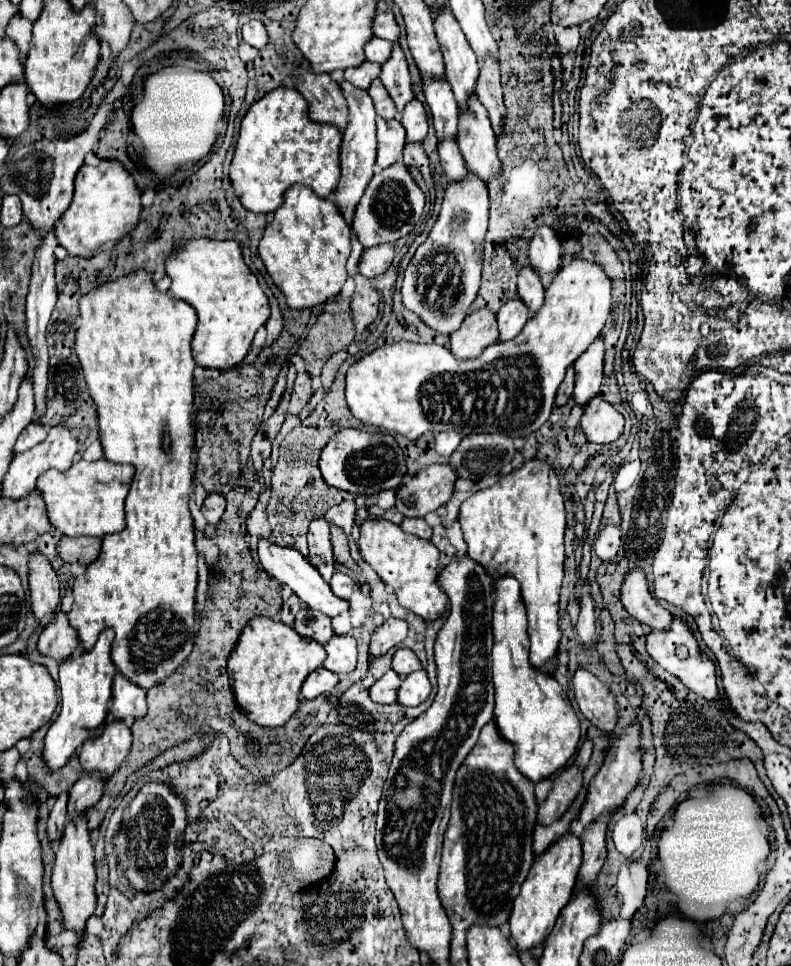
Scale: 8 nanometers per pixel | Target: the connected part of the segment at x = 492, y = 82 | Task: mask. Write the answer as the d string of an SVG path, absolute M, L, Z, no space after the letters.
M496 60L482 62L478 84L476 84L476 96L488 110L492 130L494 130L496 138L500 138L504 132L506 106L504 106L504 96L502 96L502 86L500 86L500 68L498 68Z

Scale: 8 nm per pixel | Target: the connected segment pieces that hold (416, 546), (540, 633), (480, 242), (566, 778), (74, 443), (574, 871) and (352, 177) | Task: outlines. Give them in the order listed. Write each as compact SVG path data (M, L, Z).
M368 518L360 524L358 550L366 564L382 578L386 586L390 586L398 598L398 602L410 612L422 616L424 620L436 620L444 614L448 598L438 588L436 576L438 568L438 552L430 540L422 540L418 536L402 532L398 524L392 524L382 518Z
M536 458L526 460L520 470L500 476L494 486L478 490L464 500L458 522L472 560L482 564L494 580L510 574L520 582L522 600L528 612L530 662L542 672L552 672L552 658L556 656L560 642L558 594L564 576L566 528L566 508L556 470L548 462Z
M476 176L464 184L448 184L440 216L428 234L426 242L418 246L414 258L406 266L402 282L402 302L408 310L418 314L428 328L448 336L460 328L470 312L470 304L478 296L480 272L484 260L484 238L488 228L488 188Z
M586 738L578 750L576 762L558 774L558 778L552 784L552 792L538 806L538 822L542 826L552 824L568 810L574 796L582 788L582 772L588 766L590 756L592 756L592 740Z
M52 426L48 430L48 436L46 436L44 442L40 442L34 448L14 456L14 460L10 464L10 470L8 470L8 476L4 476L4 482L2 482L2 496L8 496L8 498L24 498L24 496L28 496L34 490L36 478L44 470L50 470L50 468L68 470L72 466L72 458L74 458L76 452L78 452L78 440L74 438L72 430L68 426Z
M572 832L558 836L556 842L552 842L548 846L548 850L544 850L542 854L538 854L534 858L534 864L528 872L528 878L524 880L524 884L520 888L520 894L514 900L512 914L508 920L510 932L512 932L518 948L526 950L526 948L538 946L540 942L546 940L560 910L572 898L580 864L582 864L582 842L580 842L580 836L576 836Z
M340 82L344 98L348 102L348 124L344 128L344 140L340 148L340 180L336 190L332 192L332 200L340 208L356 208L362 194L366 192L372 176L374 176L374 164L376 164L376 114L372 98L366 90L360 90L348 82Z

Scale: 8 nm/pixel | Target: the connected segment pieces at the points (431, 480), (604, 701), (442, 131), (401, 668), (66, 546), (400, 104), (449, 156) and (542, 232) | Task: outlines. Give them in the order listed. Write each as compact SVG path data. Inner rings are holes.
M448 464L428 466L426 470L418 472L408 484L402 484L396 490L396 510L402 512L404 516L426 516L428 512L438 510L444 502L450 500L452 490L454 490L454 482L456 482L456 474L450 470Z
M578 668L572 680L574 698L580 712L600 730L612 732L616 726L616 700L608 686L604 686L592 672Z
M424 80L424 94L426 102L430 106L432 118L434 118L434 128L438 140L448 140L456 138L458 134L458 104L452 96L452 90L448 88L446 82L440 80Z
M398 648L396 654L394 654L394 660L392 660L392 668L394 668L394 672L396 672L400 678L404 678L404 676L408 676L410 672L420 670L422 664L420 664L420 660L416 658L416 654L414 654L410 648Z
M62 536L56 546L60 558L68 564L88 566L100 552L100 538L68 538Z
M398 44L394 46L392 60L388 60L382 66L380 80L382 80L384 88L388 90L390 98L394 100L394 104L398 108L398 114L402 114L404 106L414 98L414 90L412 90L412 78L410 78L410 72L408 72L404 52L400 50Z
M438 144L438 154L440 154L440 164L448 176L448 180L458 182L468 178L468 168L464 164L464 158L458 150L458 144Z
M542 226L534 234L530 242L530 266L532 270L540 276L546 278L550 274L558 272L562 258L562 246L560 246L560 236L552 232L552 228Z

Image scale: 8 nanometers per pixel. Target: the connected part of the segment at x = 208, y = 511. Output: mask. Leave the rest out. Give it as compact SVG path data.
M208 494L208 498L204 500L204 506L202 506L202 514L206 516L208 524L214 524L222 518L224 506L226 506L226 500L222 494Z

